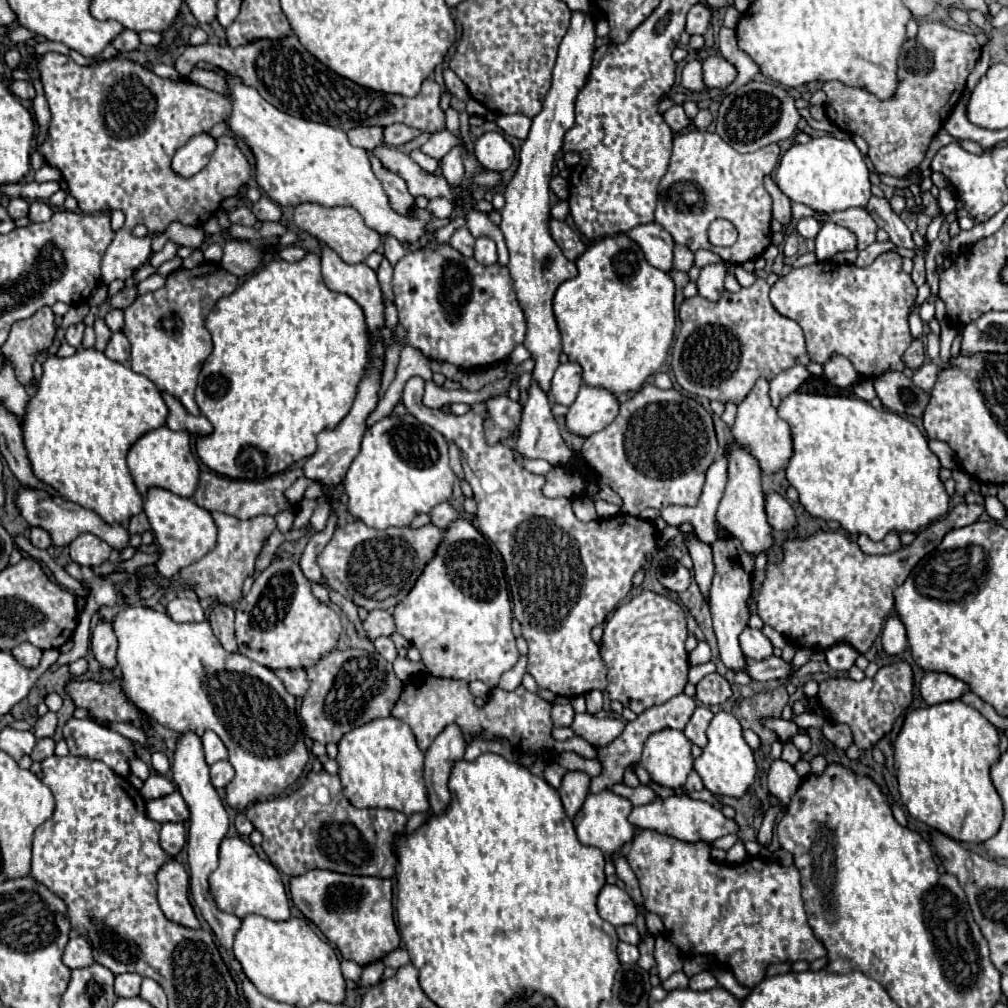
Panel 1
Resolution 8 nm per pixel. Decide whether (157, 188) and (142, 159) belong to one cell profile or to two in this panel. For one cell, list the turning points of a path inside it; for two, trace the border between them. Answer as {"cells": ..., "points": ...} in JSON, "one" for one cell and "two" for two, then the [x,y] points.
{"cells":"one","points":[[150,183],[138,178]]}

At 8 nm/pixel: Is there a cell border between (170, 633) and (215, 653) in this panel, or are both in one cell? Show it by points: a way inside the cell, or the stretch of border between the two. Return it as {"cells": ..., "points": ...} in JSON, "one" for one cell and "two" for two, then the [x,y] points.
{"cells":"one","points":[[178,648]]}

